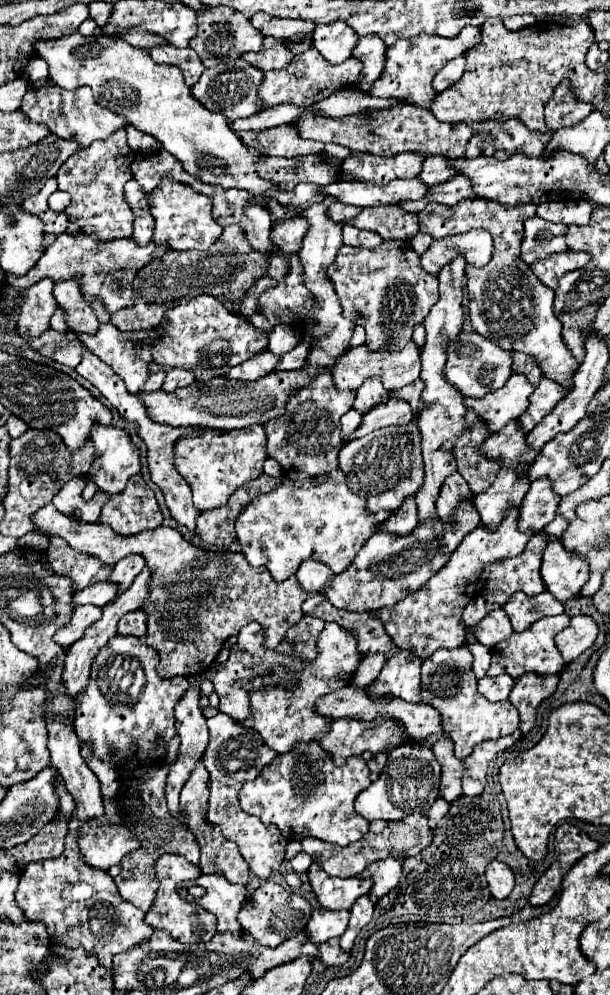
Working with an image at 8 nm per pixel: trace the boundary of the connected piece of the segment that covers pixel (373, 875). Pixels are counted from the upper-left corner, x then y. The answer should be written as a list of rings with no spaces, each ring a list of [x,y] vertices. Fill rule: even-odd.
[[[394,857],[374,861],[364,869],[362,877],[370,877],[374,881],[374,887],[372,887],[370,893],[380,899],[398,885],[398,881],[402,877],[402,863]]]

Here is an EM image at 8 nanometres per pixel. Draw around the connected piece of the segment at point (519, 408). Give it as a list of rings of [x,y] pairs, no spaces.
[[[512,375],[506,385],[480,399],[464,397],[466,409],[476,411],[480,421],[490,433],[500,431],[508,421],[518,419],[528,409],[528,397],[534,387],[522,375]]]

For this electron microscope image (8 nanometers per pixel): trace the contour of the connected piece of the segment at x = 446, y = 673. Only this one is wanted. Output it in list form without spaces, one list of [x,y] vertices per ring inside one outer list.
[[[466,645],[458,649],[440,649],[434,657],[428,657],[422,663],[422,701],[432,705],[442,715],[442,727],[450,733],[454,741],[454,753],[458,759],[464,759],[474,745],[486,739],[500,739],[518,729],[518,709],[510,703],[490,703],[476,689],[478,681],[472,671],[472,653]]]

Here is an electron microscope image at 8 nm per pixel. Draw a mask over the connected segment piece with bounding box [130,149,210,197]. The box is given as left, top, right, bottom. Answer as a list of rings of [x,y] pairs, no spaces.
[[[164,149],[146,153],[146,155],[136,155],[134,163],[130,165],[130,171],[132,171],[134,179],[142,185],[144,191],[152,191],[154,187],[158,187],[162,183],[164,177],[170,177],[170,179],[176,179],[178,183],[190,185],[196,193],[210,197],[210,185],[202,183],[200,177],[188,175],[182,169],[182,163],[176,157],[172,157],[170,153],[166,153]]]

